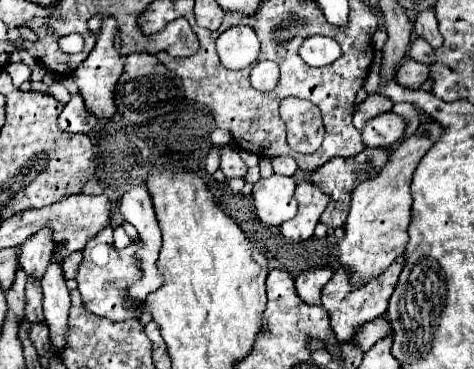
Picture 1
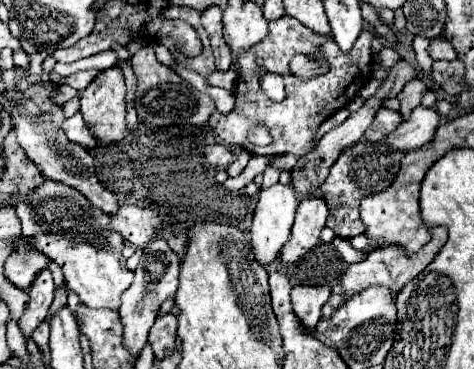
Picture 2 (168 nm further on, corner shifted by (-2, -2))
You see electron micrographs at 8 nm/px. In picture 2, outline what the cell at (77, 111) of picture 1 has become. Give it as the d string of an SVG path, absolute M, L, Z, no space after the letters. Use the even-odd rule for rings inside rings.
M77 112L75 116L71 116L71 118L67 118L61 128L63 128L65 136L67 136L71 142L81 144L81 146L85 146L85 148L95 148L97 140L95 140L95 136L89 132L89 126L85 124L85 120L81 118L79 112Z

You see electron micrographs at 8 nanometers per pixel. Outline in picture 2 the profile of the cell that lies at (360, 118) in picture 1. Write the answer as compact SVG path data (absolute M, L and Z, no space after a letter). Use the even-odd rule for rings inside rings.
M381 108L375 114L373 124L367 128L365 138L371 140L371 142L381 142L389 132L393 132L399 126L399 122L401 122L401 114L399 112L389 110L389 108Z

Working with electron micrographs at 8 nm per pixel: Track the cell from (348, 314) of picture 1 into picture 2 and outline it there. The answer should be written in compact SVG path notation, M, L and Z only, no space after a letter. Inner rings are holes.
M437 226L437 228L431 228L431 240L429 240L419 252L415 252L415 254L409 254L409 256L407 256L407 254L403 252L403 248L389 246L389 248L377 248L375 252L367 254L367 258L361 260L361 262L357 262L357 264L349 264L349 268L347 268L347 272L343 274L341 282L331 290L331 296L329 296L329 300L325 302L325 306L323 306L323 316L325 316L325 318L333 316L333 312L335 312L345 300L349 300L351 296L355 296L357 292L363 292L365 288L373 286L373 284L383 284L383 286L387 286L387 288L393 288L393 294L397 294L411 278L415 278L415 276L433 260L433 254L439 252L439 248L445 244L445 240L447 240L447 230L445 230L443 226Z

